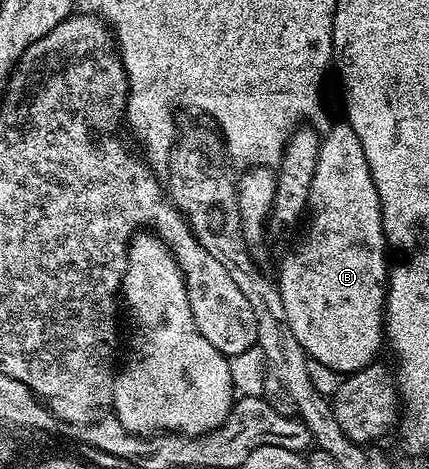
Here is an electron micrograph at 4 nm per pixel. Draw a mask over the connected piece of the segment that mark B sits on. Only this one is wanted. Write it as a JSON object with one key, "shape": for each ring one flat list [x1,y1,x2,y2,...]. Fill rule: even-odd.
{"shape":[[340,121,329,132,324,132,319,157,315,165,315,173,311,179,311,189,309,190,309,205,307,208,308,218,313,218,309,223,309,232,301,239,301,244,294,251,289,251,285,255,285,260,281,263,281,272,275,276,277,292,281,294,283,301,283,313,285,314,285,324,289,326,293,340,305,351,310,360,322,362,323,365,342,376,352,375,354,371,361,371,368,367,370,363,378,358,377,355,383,351,385,343,385,290,389,287,389,269,391,266,390,256,387,254,387,244,385,242,385,230,381,220,381,202,379,193,375,189,375,181,371,177,371,169,367,165,367,157,363,153,363,141,359,141,359,136,355,134,355,129,347,121]]}

